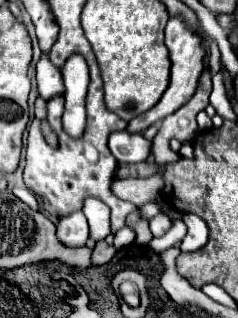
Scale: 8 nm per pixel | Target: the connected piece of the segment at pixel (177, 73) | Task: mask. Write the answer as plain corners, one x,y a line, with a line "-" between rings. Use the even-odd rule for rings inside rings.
171,17
167,27
165,27
165,45
169,49
169,59
171,59
169,87
167,87
167,91
163,93
163,97
159,99
159,103
153,109
149,109
143,115
139,115
139,117
129,121
129,127
127,127
129,133
141,133
147,127
151,127
155,121
165,119
167,115
177,111
181,105
185,105
193,97
193,93
197,89
197,79
199,79
201,71
203,71
203,55
205,55
205,51
201,47
201,39
195,37
195,33
187,25
183,25
183,19

